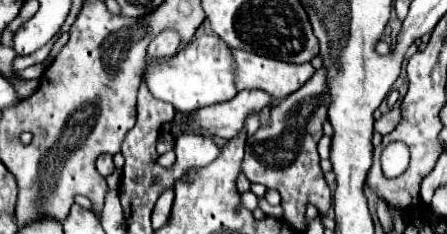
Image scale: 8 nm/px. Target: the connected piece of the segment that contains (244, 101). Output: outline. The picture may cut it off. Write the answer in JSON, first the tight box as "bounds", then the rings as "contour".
{"bounds":[175,90,273,140],"contour":[[[241,90],[233,100],[225,104],[213,104],[193,114],[177,112],[175,122],[193,122],[193,128],[199,132],[231,140],[243,130],[243,124],[249,114],[261,112],[265,106],[271,106],[271,102],[273,98],[263,90]]]}

